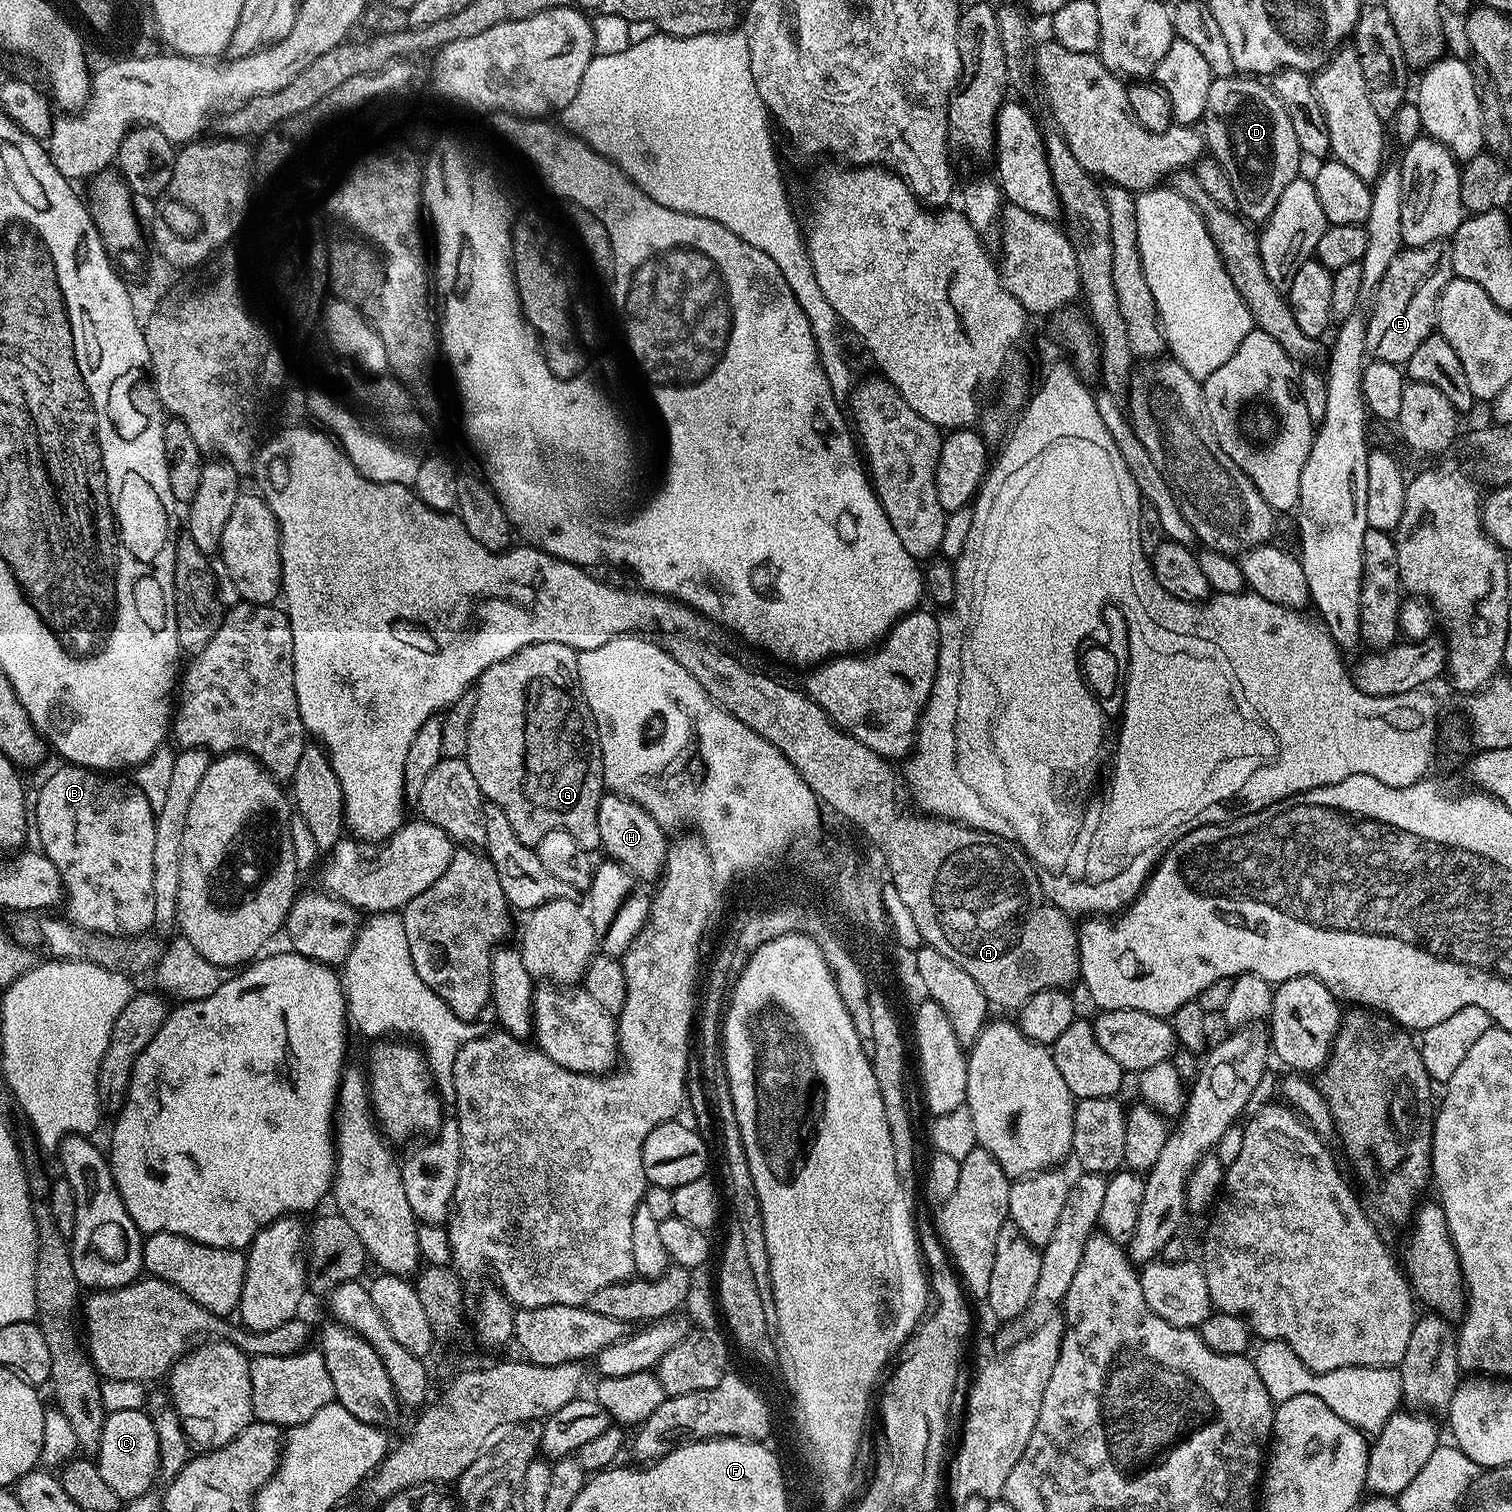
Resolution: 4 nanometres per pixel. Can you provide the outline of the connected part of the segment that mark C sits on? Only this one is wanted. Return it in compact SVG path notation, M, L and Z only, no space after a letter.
M141 1409L108 1412L104 1417L102 1438L98 1442L95 1457L102 1478L112 1487L121 1501L131 1502L151 1493L156 1471L162 1468L160 1439L147 1411Z

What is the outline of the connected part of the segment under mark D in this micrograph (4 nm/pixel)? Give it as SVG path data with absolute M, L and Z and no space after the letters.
M1248 74L1217 76L1206 94L1202 135L1207 151L1224 167L1236 195L1236 208L1245 221L1263 222L1270 218L1282 190L1297 179L1302 161L1298 138L1286 106L1263 79Z

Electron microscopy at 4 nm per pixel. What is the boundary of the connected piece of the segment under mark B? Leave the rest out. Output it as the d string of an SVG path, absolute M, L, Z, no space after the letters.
M60 766L56 773L45 782L40 788L40 793L34 796L36 801L36 821L38 822L38 838L40 848L45 856L54 862L58 874L64 883L64 895L66 905L68 904L67 919L78 928L87 932L97 932L105 936L115 936L117 938L140 938L149 927L155 925L154 918L154 826L156 825L156 813L152 804L142 794L142 790L131 779L119 780L121 777L116 774L101 774L91 772L88 768L78 768L75 766Z

